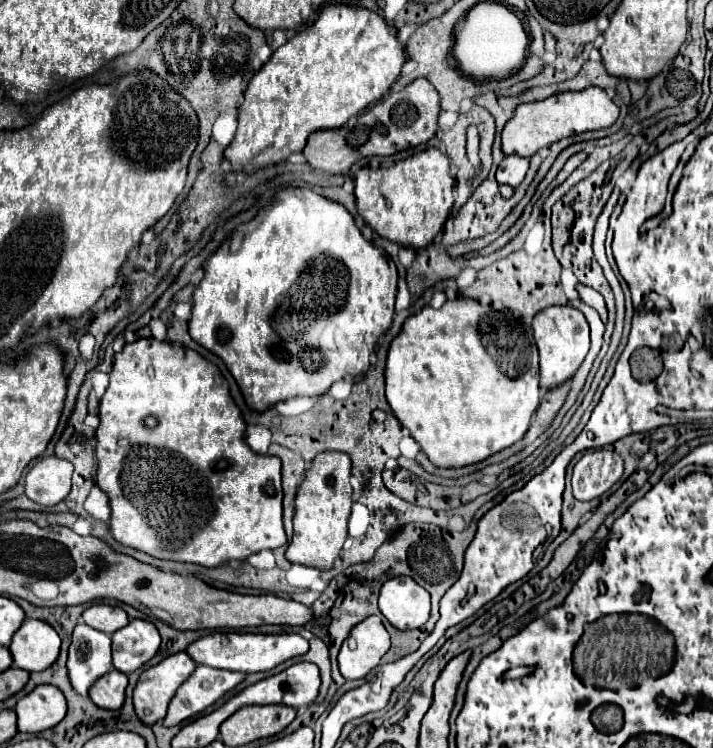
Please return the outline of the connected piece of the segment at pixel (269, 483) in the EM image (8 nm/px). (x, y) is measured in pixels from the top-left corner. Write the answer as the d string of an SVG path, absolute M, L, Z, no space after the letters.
M139 338L133 344L125 344L123 350L119 354L115 354L115 362L113 362L113 370L111 370L109 378L111 378L109 388L103 394L101 404L99 404L101 424L95 432L95 438L97 438L95 454L97 454L97 462L99 462L95 482L109 496L109 504L111 504L109 528L117 542L121 542L123 546L131 546L141 552L147 552L155 558L193 562L193 564L201 564L207 568L219 566L221 562L227 562L233 558L245 560L247 556L251 556L255 552L273 550L287 542L287 536L283 530L283 506L281 506L281 500L283 500L281 460L275 456L259 456L247 446L245 422L241 418L241 412L239 412L237 404L233 402L229 388L218 386L223 383L223 377L214 364L205 360L201 354L197 354L191 348L175 348L173 344L159 342L155 338Z

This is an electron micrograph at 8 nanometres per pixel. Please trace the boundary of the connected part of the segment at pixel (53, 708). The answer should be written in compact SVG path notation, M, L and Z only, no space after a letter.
M35 686L17 702L19 732L41 732L59 724L67 714L67 702L57 686Z

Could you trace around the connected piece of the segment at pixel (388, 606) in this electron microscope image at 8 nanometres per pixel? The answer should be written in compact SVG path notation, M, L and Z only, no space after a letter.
M397 576L381 586L381 614L399 630L421 628L429 618L429 594L409 576Z

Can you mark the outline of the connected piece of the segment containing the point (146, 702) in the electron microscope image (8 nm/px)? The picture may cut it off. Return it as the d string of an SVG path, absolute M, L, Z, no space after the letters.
M173 654L161 660L159 664L147 668L133 690L133 706L137 718L151 726L157 720L163 720L167 714L167 704L173 698L181 682L195 670L195 662L183 654Z

